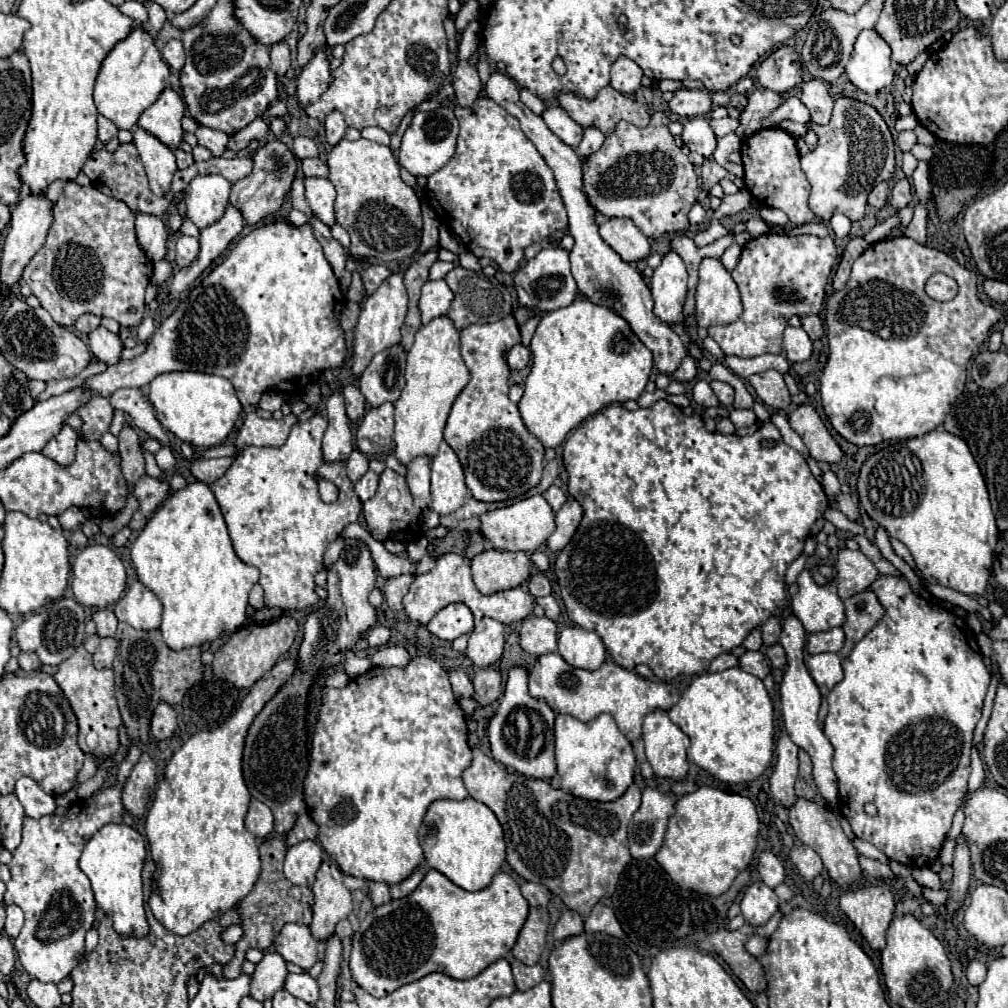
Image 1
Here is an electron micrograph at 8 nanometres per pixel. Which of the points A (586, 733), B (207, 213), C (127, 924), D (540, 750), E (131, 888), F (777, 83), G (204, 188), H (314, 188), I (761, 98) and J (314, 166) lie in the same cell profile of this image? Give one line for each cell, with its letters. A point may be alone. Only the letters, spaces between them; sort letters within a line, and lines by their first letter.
A
B G
C E
D
F
H
I
J

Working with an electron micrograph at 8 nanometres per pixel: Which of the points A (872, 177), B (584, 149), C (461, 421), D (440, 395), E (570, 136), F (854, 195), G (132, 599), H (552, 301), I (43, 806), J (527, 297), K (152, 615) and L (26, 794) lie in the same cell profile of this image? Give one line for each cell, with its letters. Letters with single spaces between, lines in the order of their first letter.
A F
B
C
D
E
G K
H J
I L

